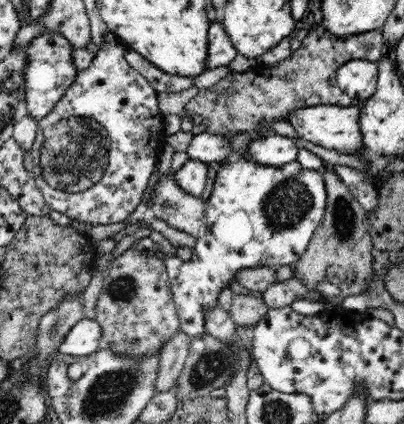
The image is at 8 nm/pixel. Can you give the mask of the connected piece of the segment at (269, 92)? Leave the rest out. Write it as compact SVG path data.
M314 26L306 37L302 40L302 46L298 50L294 50L293 54L286 60L278 63L276 66L255 66L248 73L229 73L226 78L222 78L210 88L204 88L198 92L194 98L191 98L184 105L190 114L200 114L204 116L207 130L211 133L220 133L226 139L231 140L233 144L234 156L244 154L248 150L248 146L252 140L245 139L246 134L254 130L267 130L258 128L258 123L268 122L275 118L276 120L285 120L285 116L294 109L306 108L318 105L336 105L340 107L351 106L352 99L346 95L340 87L338 87L338 68L342 64L352 60L368 60L375 63L386 54L382 50L385 39L381 30L362 32L362 34L352 34L352 36L344 36L339 38L333 36L327 29L322 26Z

